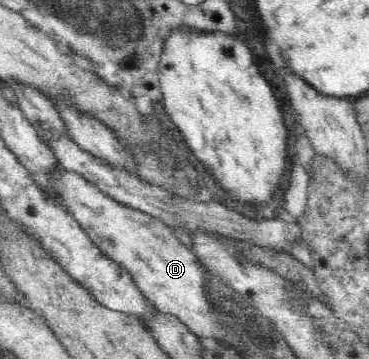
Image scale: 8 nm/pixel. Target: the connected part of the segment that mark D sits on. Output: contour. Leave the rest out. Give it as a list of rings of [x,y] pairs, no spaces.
[[[62,171],[59,188],[62,189],[65,205],[86,229],[87,236],[107,257],[131,271],[143,292],[155,302],[160,312],[179,316],[189,326],[189,330],[202,339],[220,337],[222,329],[209,313],[202,294],[203,266],[199,264],[194,250],[181,244],[175,237],[173,228],[121,204],[73,171]]]

